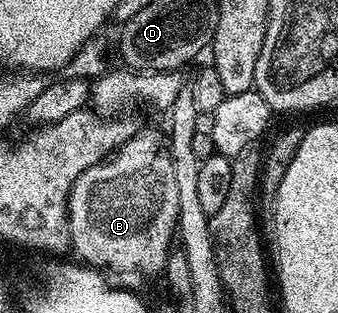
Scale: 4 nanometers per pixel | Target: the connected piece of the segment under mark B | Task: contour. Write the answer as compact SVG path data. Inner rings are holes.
M139 130L115 153L94 165L74 181L68 198L68 233L75 258L90 267L112 271L141 271L144 275L159 276L167 265L167 257L174 247L179 217L178 188L174 181L171 149L165 136L156 131Z

